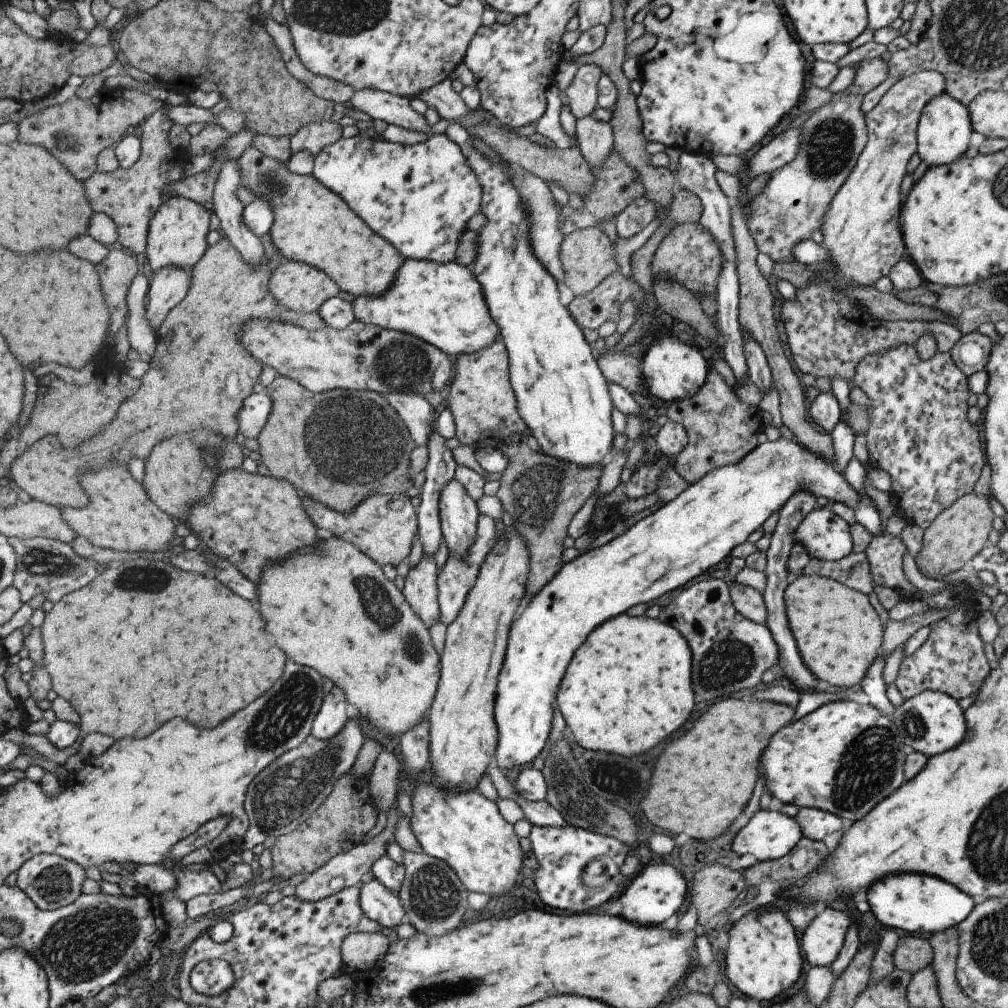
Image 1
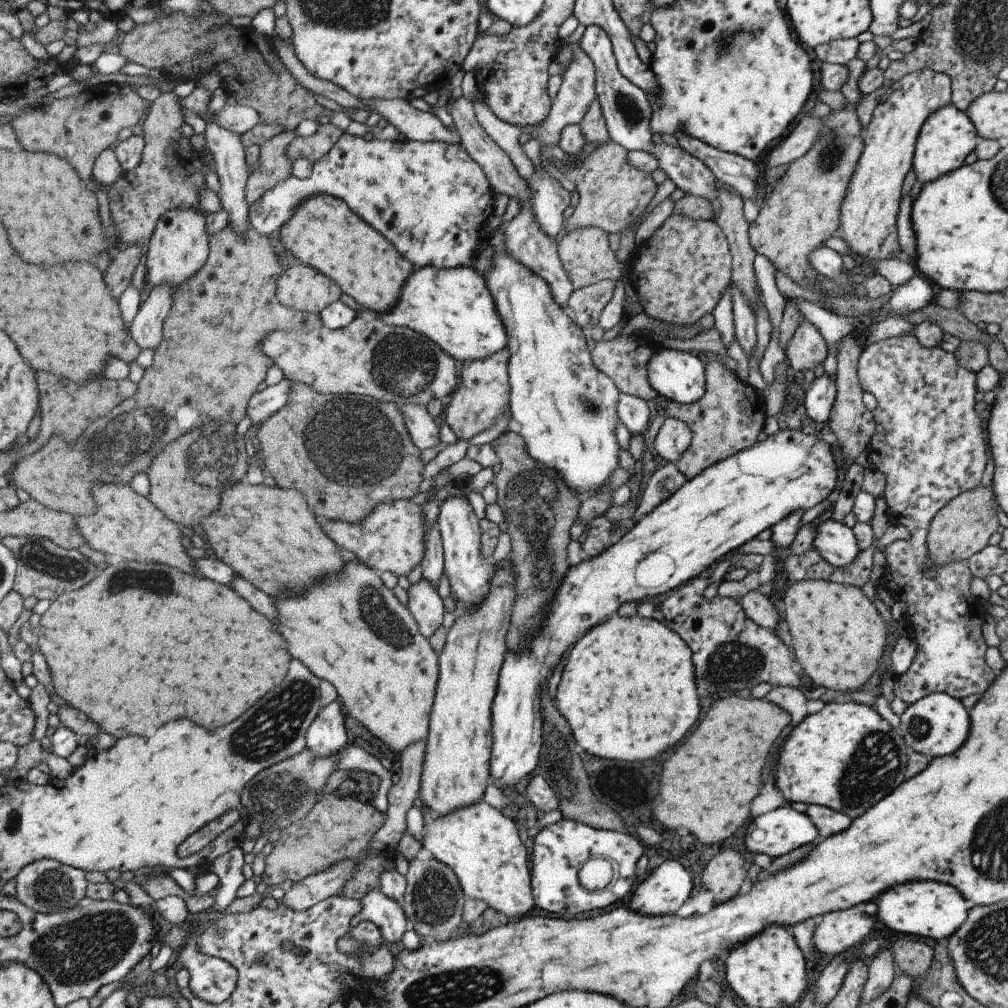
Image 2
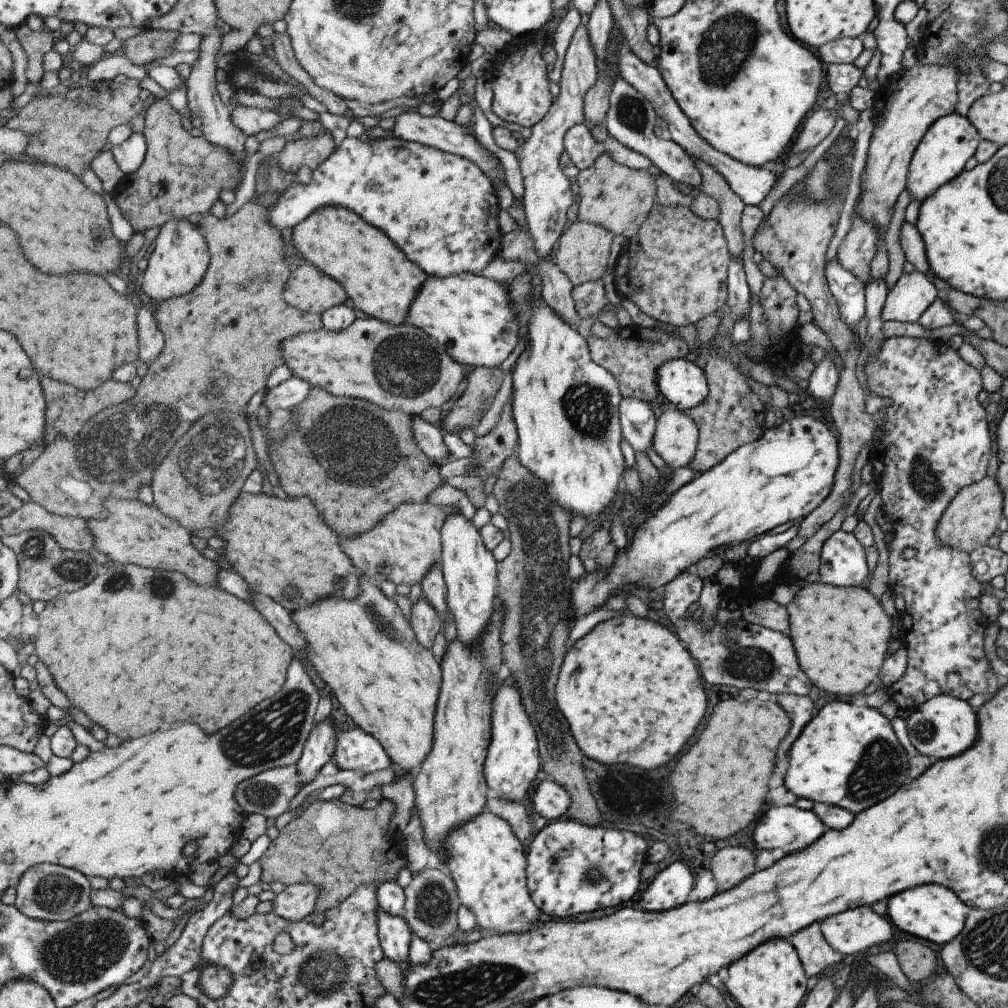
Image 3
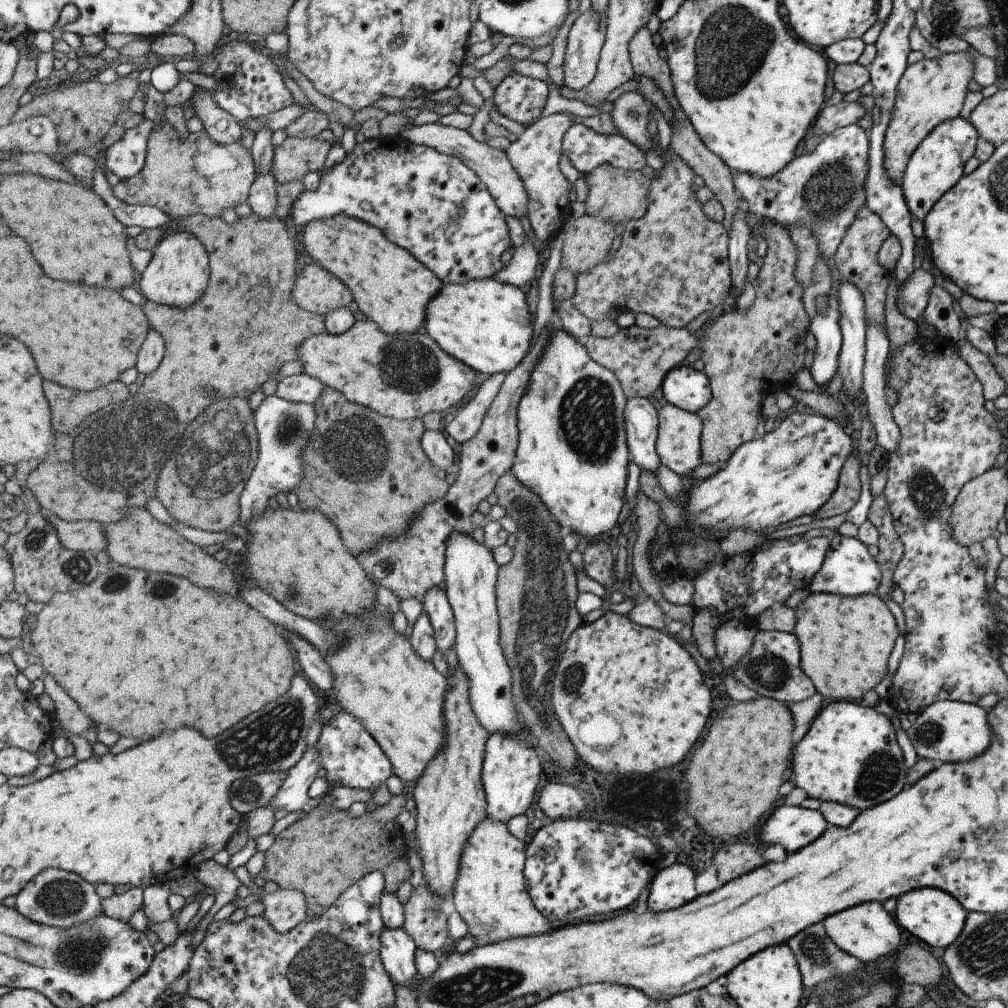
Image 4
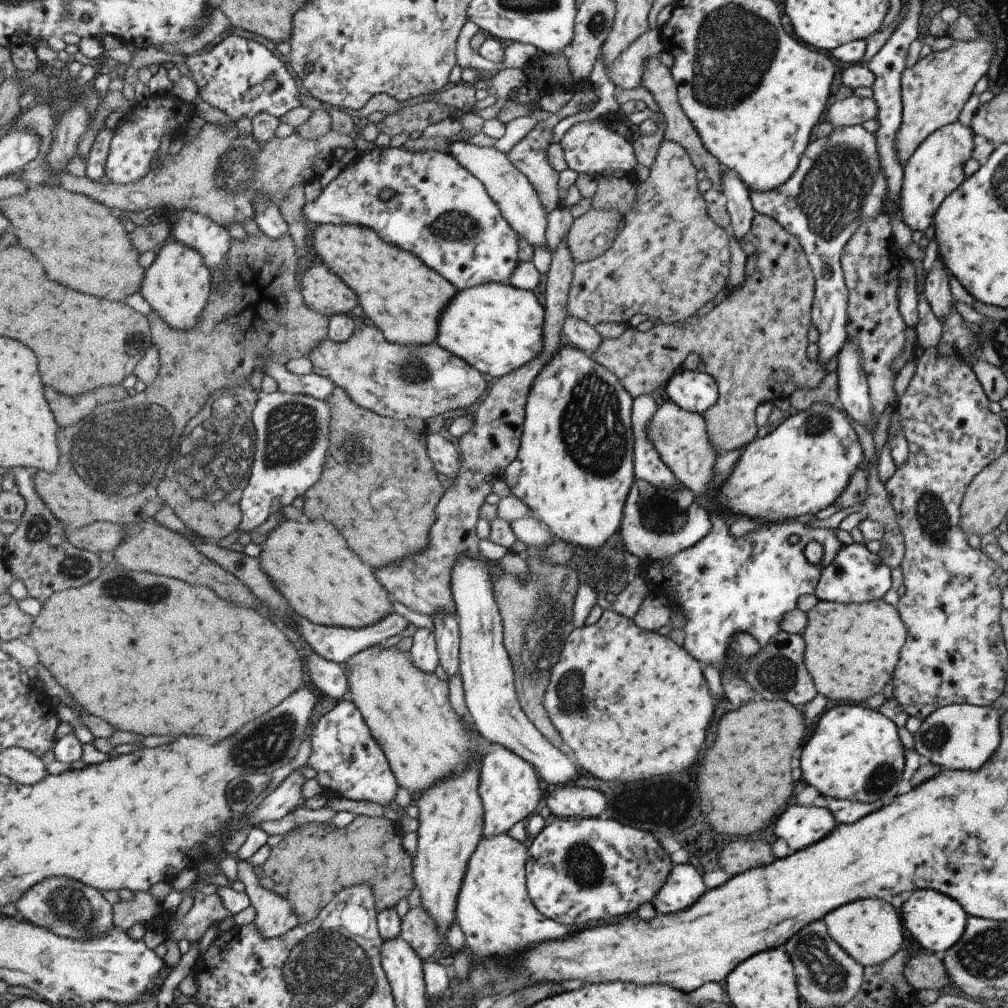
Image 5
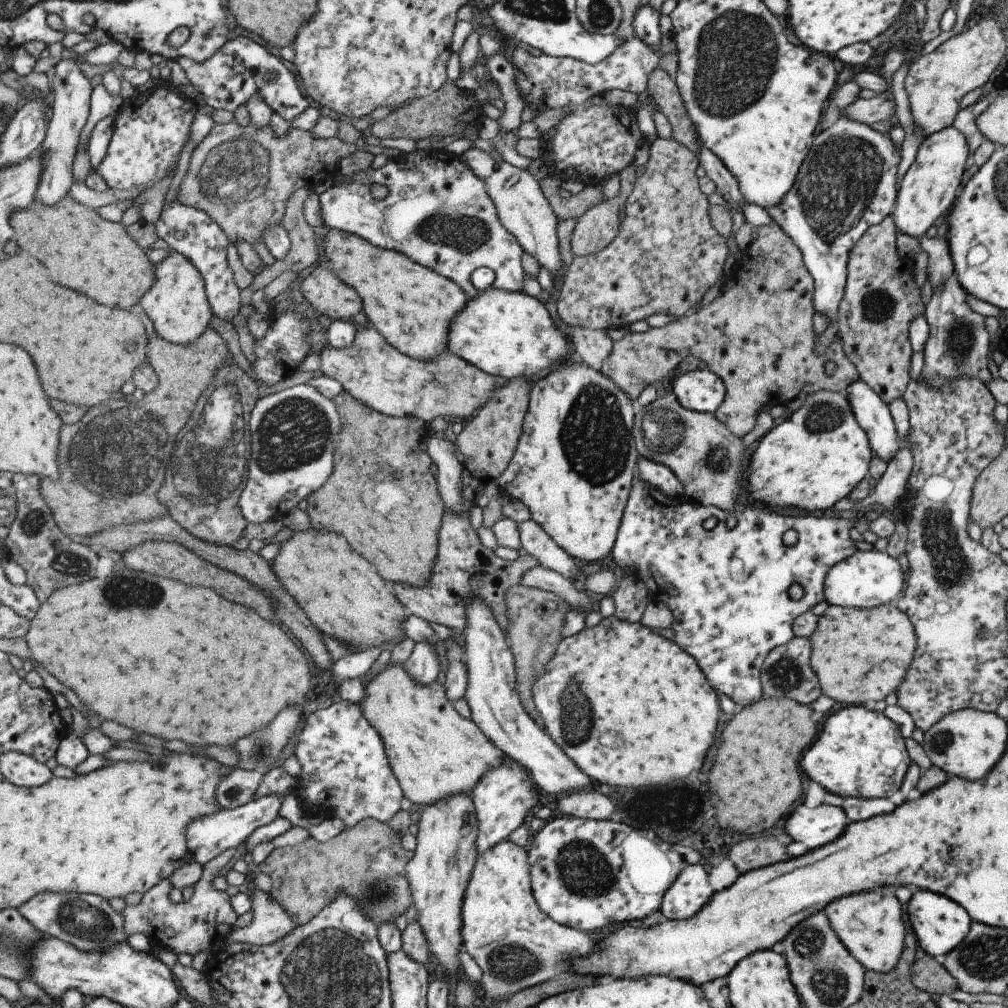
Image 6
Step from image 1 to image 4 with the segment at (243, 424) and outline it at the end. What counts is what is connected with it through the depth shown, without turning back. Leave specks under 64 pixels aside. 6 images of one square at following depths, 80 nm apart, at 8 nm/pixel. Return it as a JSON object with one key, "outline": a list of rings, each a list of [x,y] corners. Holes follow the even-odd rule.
{"outline":[[[299,373],[282,378],[275,395],[292,403],[313,405],[325,387],[327,386],[324,382],[318,381],[307,373]]]}

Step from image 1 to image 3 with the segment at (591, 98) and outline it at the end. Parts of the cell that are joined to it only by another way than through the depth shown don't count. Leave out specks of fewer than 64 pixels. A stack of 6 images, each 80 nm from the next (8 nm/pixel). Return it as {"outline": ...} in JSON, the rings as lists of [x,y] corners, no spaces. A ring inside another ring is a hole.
{"outline":[[[578,26],[568,42],[564,58],[560,60],[559,92],[553,100],[547,116],[531,125],[531,135],[517,147],[515,154],[523,177],[523,210],[525,222],[534,240],[534,251],[538,257],[552,253],[558,238],[568,225],[565,211],[573,202],[570,183],[558,165],[564,148],[562,140],[567,129],[584,122],[584,96],[598,78],[596,58],[589,42],[586,26]]]}

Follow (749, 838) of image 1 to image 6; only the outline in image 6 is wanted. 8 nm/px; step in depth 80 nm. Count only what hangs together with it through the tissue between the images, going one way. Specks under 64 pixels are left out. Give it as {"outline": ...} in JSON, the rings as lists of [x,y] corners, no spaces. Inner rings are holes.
{"outline":[[[797,806],[793,810],[793,816],[789,814],[783,830],[787,836],[795,842],[801,842],[809,850],[823,846],[825,842],[831,842],[841,834],[841,828],[847,826],[847,816],[833,806],[817,806],[817,808],[807,808],[807,806]]]}

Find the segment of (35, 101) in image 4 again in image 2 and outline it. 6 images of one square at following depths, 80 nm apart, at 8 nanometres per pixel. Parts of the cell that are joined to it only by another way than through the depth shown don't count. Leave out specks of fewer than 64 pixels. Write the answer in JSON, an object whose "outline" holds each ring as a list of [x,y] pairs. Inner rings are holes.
{"outline":[[[101,83],[88,88],[81,94],[73,94],[52,100],[42,108],[31,106],[29,112],[11,120],[16,140],[28,152],[46,152],[59,155],[80,174],[85,181],[94,176],[94,164],[99,155],[119,143],[123,128],[142,124],[153,102],[141,98],[133,86],[119,83]]]}

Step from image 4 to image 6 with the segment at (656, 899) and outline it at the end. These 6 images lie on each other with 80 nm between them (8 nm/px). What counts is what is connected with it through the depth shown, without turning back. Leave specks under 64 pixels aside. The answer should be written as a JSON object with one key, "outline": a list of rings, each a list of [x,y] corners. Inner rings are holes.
{"outline":[[[686,865],[677,874],[675,882],[667,888],[667,892],[661,896],[659,912],[667,920],[677,918],[689,918],[689,914],[697,912],[705,900],[711,896],[711,886],[707,880],[707,873],[703,866]]]}

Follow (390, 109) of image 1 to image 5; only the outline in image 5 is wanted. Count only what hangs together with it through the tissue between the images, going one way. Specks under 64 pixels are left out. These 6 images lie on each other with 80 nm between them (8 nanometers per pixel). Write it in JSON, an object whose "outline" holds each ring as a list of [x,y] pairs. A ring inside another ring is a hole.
{"outline":[[[463,139],[453,140],[448,148],[448,153],[453,154],[454,158],[459,159],[473,175],[484,183],[484,186],[488,188],[488,194],[497,204],[500,214],[504,216],[505,222],[516,232],[519,239],[523,238],[531,248],[544,247],[550,252],[545,239],[549,212],[543,210],[539,196],[533,192],[533,186],[529,184],[529,180],[509,162],[505,154],[501,154],[495,147],[475,146]]]}

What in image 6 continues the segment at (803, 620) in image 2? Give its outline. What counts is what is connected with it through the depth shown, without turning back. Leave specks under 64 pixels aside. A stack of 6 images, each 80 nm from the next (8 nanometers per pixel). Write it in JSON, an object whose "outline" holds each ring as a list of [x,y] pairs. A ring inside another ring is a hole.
{"outline":[[[894,603],[881,604],[875,608],[847,608],[829,605],[827,612],[817,617],[817,626],[808,638],[811,642],[811,658],[809,666],[813,666],[813,674],[819,680],[819,688],[825,696],[835,702],[843,702],[852,706],[867,706],[883,700],[888,694],[895,694],[897,686],[901,686],[909,662],[915,650],[915,632],[909,618],[900,612]]]}

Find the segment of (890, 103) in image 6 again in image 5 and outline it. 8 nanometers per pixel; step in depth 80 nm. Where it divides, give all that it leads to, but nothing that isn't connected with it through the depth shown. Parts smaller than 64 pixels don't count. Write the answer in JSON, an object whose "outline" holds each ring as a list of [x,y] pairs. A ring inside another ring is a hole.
{"outline":[[[849,96],[845,100],[831,101],[825,112],[822,121],[827,121],[832,127],[861,125],[863,122],[875,118],[877,106],[873,98],[857,98]]]}

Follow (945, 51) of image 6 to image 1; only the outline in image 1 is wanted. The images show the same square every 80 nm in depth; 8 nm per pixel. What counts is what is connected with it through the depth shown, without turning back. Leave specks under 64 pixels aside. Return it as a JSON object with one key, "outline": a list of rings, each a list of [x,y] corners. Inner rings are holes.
{"outline":[[[919,71],[898,80],[885,91],[881,100],[864,114],[866,124],[866,143],[857,157],[855,166],[850,170],[843,184],[828,202],[821,219],[820,245],[828,251],[831,270],[819,271],[802,289],[795,289],[793,300],[783,300],[780,304],[781,321],[785,329],[789,352],[795,368],[802,374],[815,378],[839,376],[848,386],[852,386],[854,370],[866,355],[879,355],[890,347],[899,345],[914,346],[917,339],[929,333],[936,344],[937,353],[953,353],[953,346],[961,342],[960,332],[949,323],[936,320],[881,320],[873,318],[869,310],[849,295],[840,295],[840,287],[852,283],[857,287],[873,287],[881,278],[888,276],[891,267],[905,258],[904,244],[898,229],[898,210],[900,205],[899,186],[905,174],[905,166],[911,155],[916,152],[916,126],[921,109],[926,102],[945,88],[944,78],[935,71]]]}

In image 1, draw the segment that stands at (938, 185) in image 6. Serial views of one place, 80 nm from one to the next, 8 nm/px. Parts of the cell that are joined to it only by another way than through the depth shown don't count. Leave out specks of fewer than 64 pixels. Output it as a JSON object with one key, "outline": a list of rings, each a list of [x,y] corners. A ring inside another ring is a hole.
{"outline":[[[943,91],[930,98],[921,109],[916,126],[916,153],[927,169],[947,164],[964,154],[972,131],[967,107]]]}

